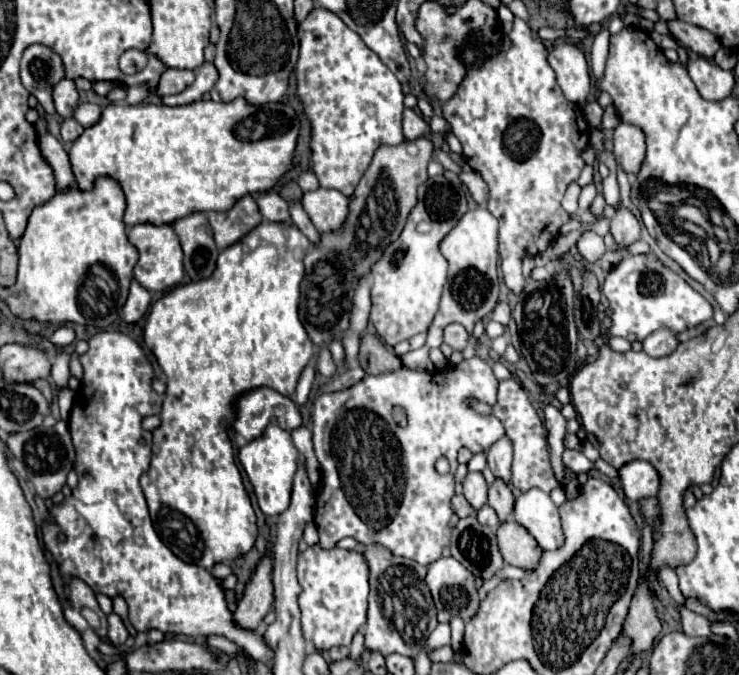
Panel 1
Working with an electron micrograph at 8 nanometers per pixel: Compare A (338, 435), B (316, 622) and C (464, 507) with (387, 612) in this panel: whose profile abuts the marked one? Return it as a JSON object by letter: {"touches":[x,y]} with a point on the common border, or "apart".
{"A":{"touches":[384,547]},"B":{"touches":[368,577]},"C":"apart"}

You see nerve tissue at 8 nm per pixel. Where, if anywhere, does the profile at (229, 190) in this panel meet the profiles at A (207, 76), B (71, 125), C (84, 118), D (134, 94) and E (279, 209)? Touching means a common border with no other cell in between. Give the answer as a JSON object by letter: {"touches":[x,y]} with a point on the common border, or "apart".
{"A":{"touches":[170,105]},"B":{"touches":[77,137]},"C":{"touches":[98,120]},"D":{"touches":[134,104]},"E":{"touches":[262,192]}}

